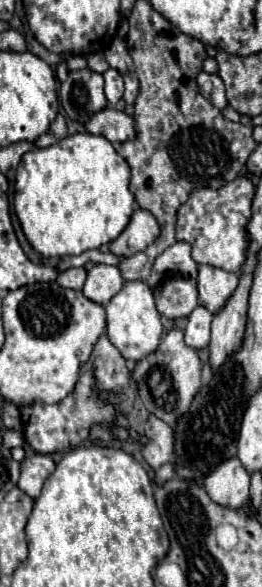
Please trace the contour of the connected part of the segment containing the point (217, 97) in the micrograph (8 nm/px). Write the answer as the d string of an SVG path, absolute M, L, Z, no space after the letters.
M201 72L197 76L197 84L203 86L205 82L211 82L211 92L209 92L209 100L215 108L223 110L227 106L227 98L225 98L225 86L223 86L223 80L217 76L217 74L207 74L207 72Z

